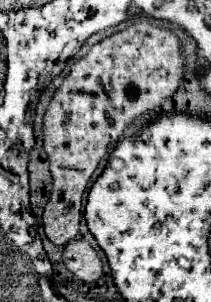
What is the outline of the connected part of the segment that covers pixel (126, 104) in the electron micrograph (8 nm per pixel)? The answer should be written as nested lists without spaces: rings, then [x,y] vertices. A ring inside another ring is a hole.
[[[148,22],[135,23],[94,44],[86,56],[74,62],[46,110],[44,148],[50,160],[54,188],[44,208],[44,230],[52,244],[64,246],[62,258],[66,268],[82,282],[94,282],[102,276],[102,260],[96,250],[84,240],[74,240],[78,236],[80,202],[86,184],[100,160],[118,144],[124,128],[142,114],[160,108],[176,92],[178,82],[183,80],[184,62],[180,40],[172,32],[154,28]]]

